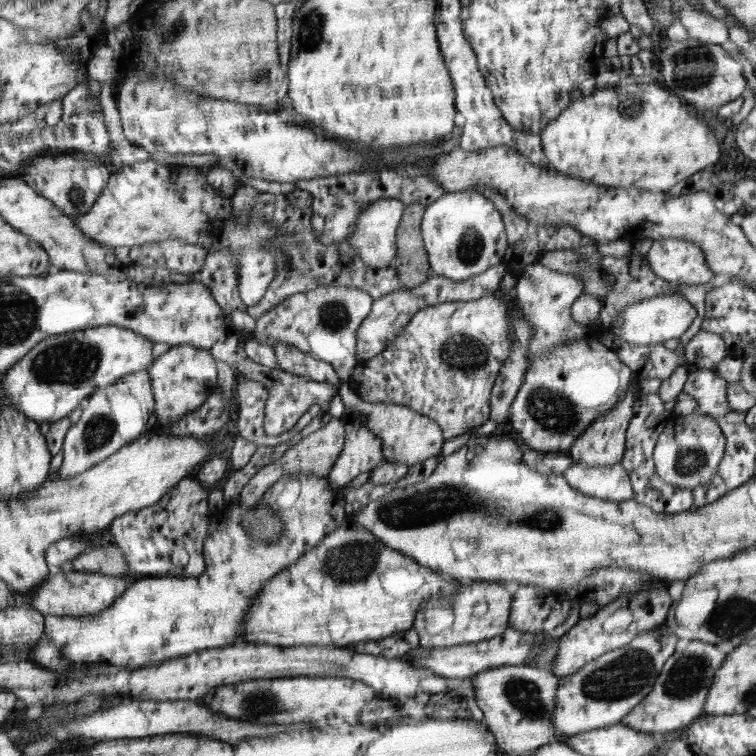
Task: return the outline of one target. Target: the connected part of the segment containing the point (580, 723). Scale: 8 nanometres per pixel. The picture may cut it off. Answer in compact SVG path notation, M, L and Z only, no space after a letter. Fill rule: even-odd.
M665 624L633 638L629 644L604 654L596 661L584 665L571 676L557 678L557 712L555 727L562 734L572 737L586 731L617 725L641 704L652 691L666 660L676 651L680 643Z

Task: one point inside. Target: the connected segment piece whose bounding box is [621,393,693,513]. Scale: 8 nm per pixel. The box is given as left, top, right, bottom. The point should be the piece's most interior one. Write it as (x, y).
(649, 416)

